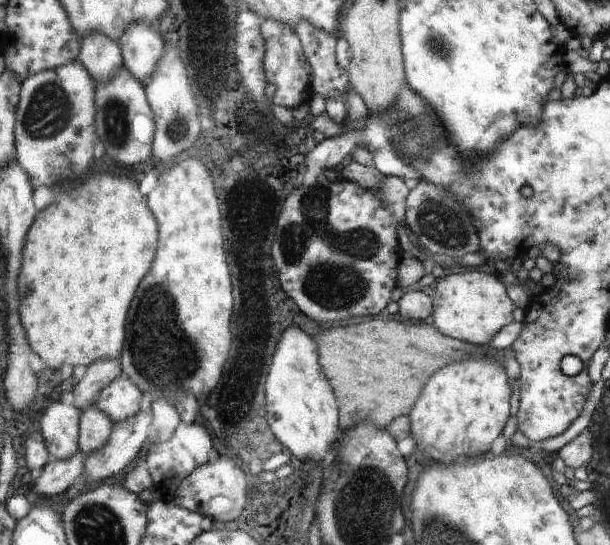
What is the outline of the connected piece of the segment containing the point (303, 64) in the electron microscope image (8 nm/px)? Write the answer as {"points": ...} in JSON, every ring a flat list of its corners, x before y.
{"points":[[259,19,260,32,265,38,264,68,267,84,276,86,274,104,286,108,296,108,301,104,308,104,308,82,310,82,310,64,306,52,303,50,302,41,288,24,276,20]]}

